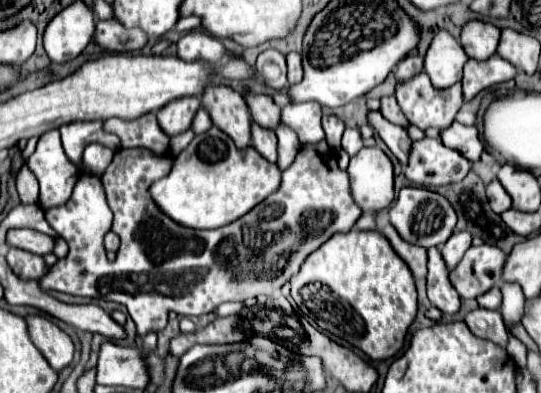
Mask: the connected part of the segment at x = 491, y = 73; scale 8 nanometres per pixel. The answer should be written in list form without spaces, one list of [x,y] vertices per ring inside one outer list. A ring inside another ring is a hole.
[[[493,54],[493,58],[487,58],[485,62],[477,62],[469,58],[463,72],[463,98],[471,100],[477,92],[485,90],[487,86],[507,82],[515,74],[517,68],[511,62],[505,62],[497,54]]]

